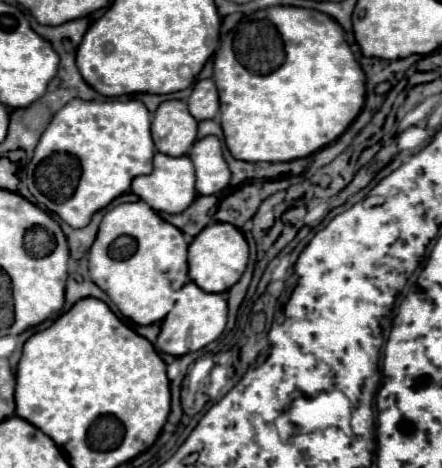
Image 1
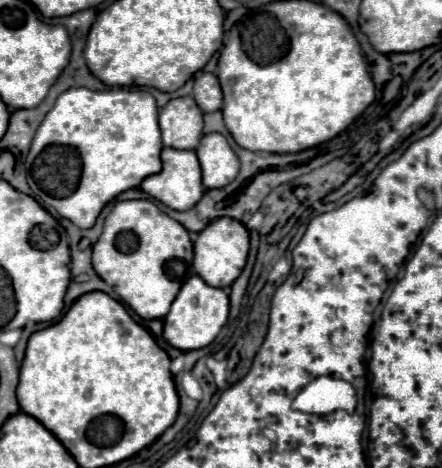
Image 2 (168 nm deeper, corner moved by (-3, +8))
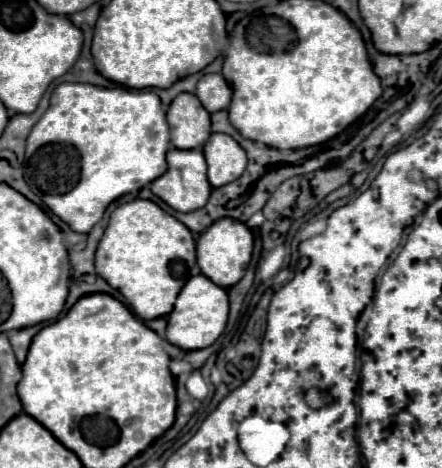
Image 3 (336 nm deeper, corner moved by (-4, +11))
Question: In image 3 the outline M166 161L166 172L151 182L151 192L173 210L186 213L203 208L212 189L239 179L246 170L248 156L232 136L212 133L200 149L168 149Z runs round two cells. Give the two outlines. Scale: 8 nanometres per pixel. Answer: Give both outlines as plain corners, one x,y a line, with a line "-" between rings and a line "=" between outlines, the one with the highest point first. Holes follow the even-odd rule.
212,133
201,149
208,167
207,179
212,189
234,182
246,170
248,156
232,136
=
172,147
166,153
166,161
166,172
151,182
151,192
178,212
194,212
203,208
210,197
212,186
207,179
208,167
202,149
180,150

